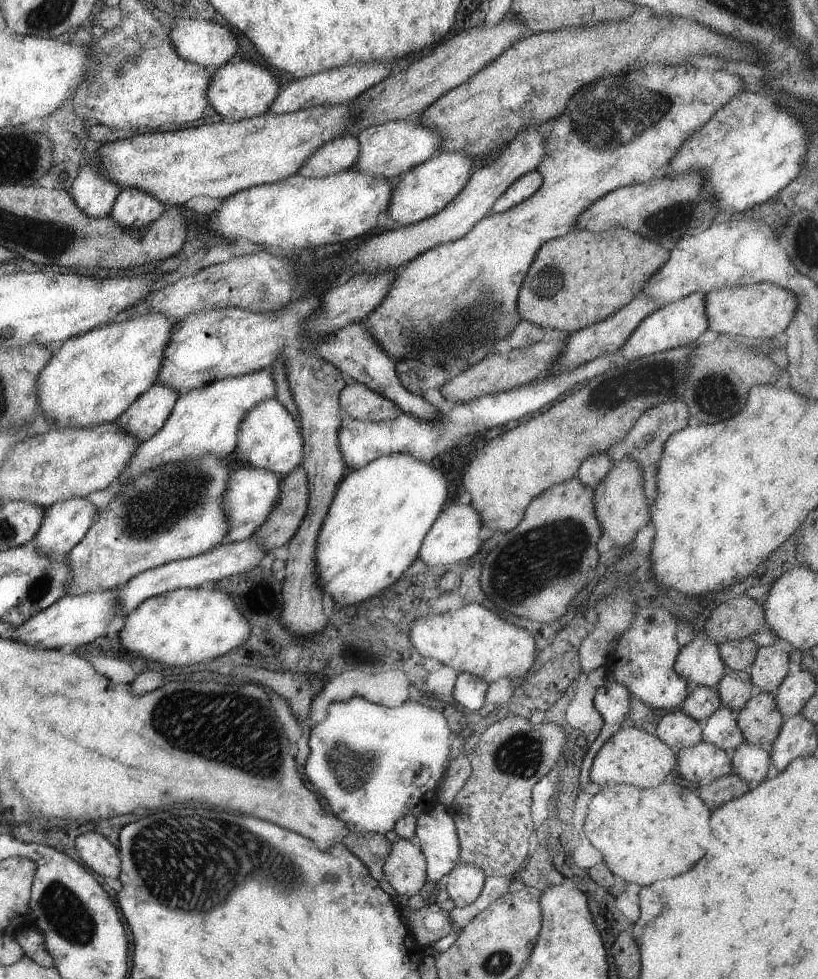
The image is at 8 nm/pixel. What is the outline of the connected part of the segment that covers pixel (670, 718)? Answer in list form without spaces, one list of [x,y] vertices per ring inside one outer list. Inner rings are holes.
[[[677,709],[667,711],[657,722],[654,735],[676,755],[683,747],[696,745],[702,740],[703,722],[696,721]]]

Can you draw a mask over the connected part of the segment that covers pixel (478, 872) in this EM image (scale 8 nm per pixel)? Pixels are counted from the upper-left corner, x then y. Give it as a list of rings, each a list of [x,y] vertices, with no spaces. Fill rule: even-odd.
[[[457,860],[454,868],[445,876],[442,887],[451,897],[454,906],[463,908],[479,896],[485,878],[481,869],[459,863]]]

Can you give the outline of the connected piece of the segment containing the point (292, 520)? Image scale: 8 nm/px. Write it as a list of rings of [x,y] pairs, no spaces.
[[[296,464],[281,478],[274,507],[249,538],[255,539],[267,556],[271,556],[275,548],[285,546],[293,536],[305,514],[307,503],[307,475],[303,466]]]

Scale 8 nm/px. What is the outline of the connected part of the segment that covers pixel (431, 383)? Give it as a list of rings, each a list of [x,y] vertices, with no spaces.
[[[403,359],[395,362],[394,371],[399,382],[410,393],[421,396],[425,390],[438,389],[448,376],[445,368],[423,363],[417,359]]]

